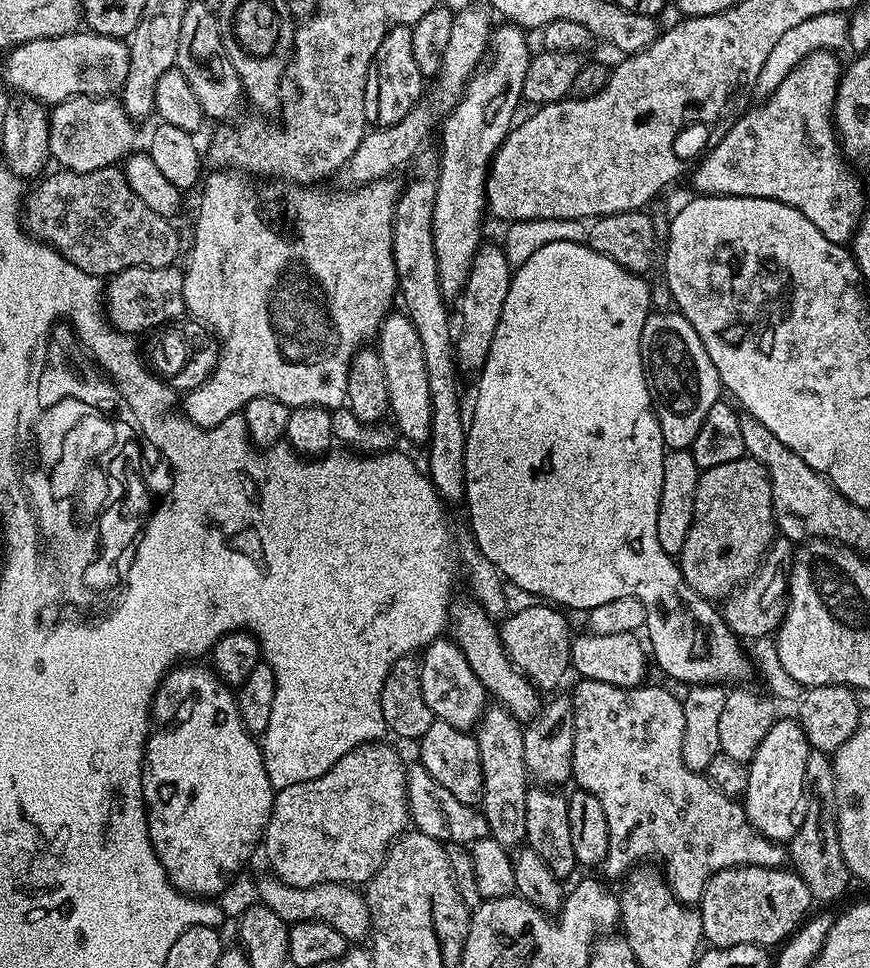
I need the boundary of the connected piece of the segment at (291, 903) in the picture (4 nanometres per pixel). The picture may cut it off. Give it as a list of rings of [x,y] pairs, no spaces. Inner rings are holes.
[[[269,878],[260,884],[258,900],[270,910],[274,910],[274,914],[278,914],[278,918],[282,918],[289,926],[303,920],[326,922],[326,926],[334,926],[334,930],[338,930],[338,934],[342,934],[342,938],[346,938],[349,942],[367,941],[372,931],[365,893],[351,884],[319,884],[309,888],[299,888]]]

